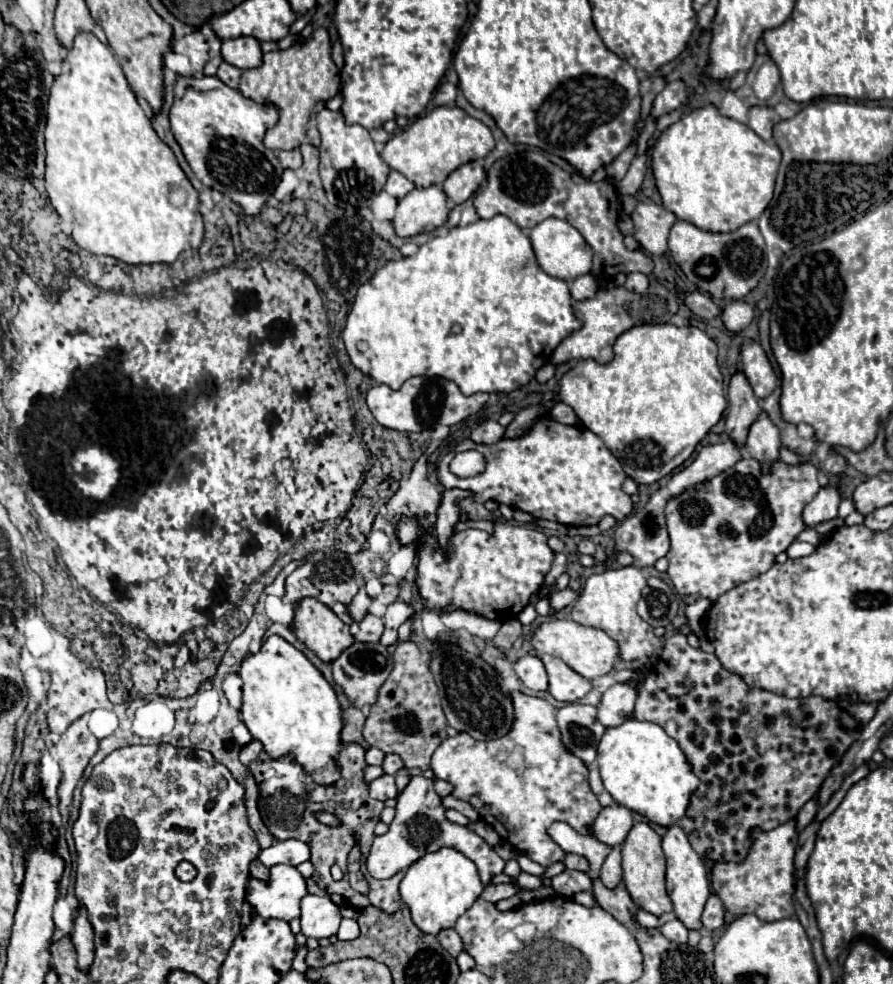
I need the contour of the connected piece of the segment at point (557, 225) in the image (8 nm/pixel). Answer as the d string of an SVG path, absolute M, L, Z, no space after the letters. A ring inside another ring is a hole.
M547 218L543 222L539 222L531 232L529 232L535 256L539 266L549 274L555 276L559 280L571 282L583 274L589 274L591 270L591 258L593 258L593 250L591 246L585 242L585 238L579 234L577 228L573 228L569 222L559 220L559 218Z

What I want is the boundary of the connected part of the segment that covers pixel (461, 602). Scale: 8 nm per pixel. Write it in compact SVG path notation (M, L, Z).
M495 522L495 534L487 534L485 530L469 528L449 538L449 560L437 550L435 530L427 528L421 540L419 564L417 564L417 586L419 594L423 596L425 604L433 612L447 612L447 610L467 610L479 614L489 620L507 620L513 614L519 614L531 600L533 594L539 592L543 584L543 576L549 572L553 562L553 550L547 546L547 536L533 528L533 526L511 526L503 522Z

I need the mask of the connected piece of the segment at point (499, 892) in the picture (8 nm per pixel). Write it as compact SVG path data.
M509 882L509 884L489 884L483 890L483 898L489 900L489 902L499 902L503 898L511 898L517 892L519 892L519 886L515 882Z

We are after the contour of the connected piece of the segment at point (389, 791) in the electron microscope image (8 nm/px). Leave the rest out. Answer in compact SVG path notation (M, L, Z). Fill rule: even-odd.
M383 774L379 778L375 778L369 784L369 794L376 800L387 800L397 796L397 786L395 786L395 776L391 774Z

